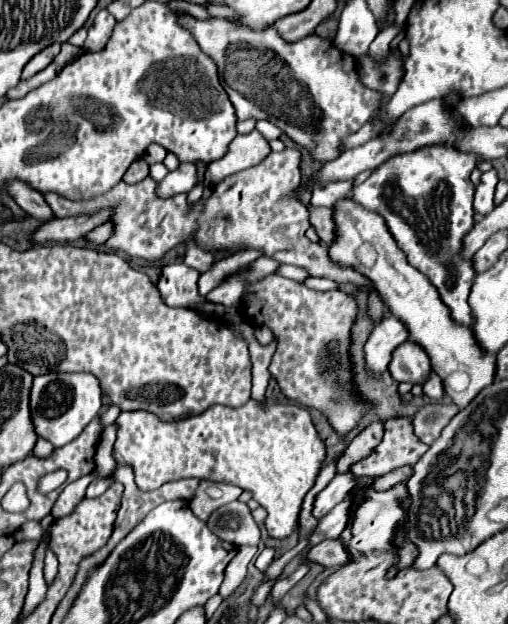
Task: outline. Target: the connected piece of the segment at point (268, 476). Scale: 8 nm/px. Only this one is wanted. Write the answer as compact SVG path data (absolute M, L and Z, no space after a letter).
M250 399L242 407L224 407L212 405L200 415L190 415L180 421L162 421L150 411L122 411L116 419L116 443L112 457L118 465L128 465L134 471L134 479L140 491L154 491L160 485L176 479L196 477L208 481L232 483L244 491L252 493L252 499L268 511L264 521L270 537L288 537L298 527L298 513L304 495L314 485L314 479L324 461L324 443L320 441L310 413L298 405L286 405L276 401L260 403Z

